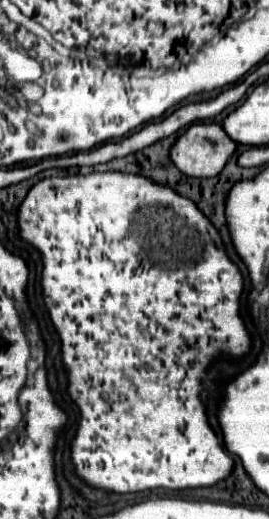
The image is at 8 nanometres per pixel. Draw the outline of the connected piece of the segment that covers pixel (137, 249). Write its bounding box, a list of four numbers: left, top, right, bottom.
[17,171,253,493]

